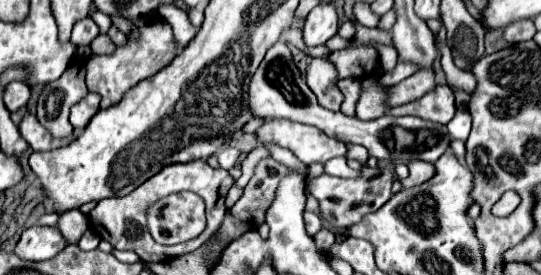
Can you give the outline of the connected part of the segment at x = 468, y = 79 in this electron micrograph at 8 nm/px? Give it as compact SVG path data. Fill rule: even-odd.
M446 41L440 42L438 47L441 52L441 65L446 74L448 85L466 90L466 92L472 92L477 86L474 75L456 67L452 59L452 52Z

